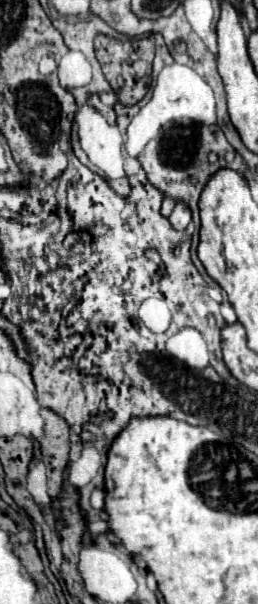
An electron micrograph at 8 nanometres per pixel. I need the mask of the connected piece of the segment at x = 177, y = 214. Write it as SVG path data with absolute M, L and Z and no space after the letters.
M178 200L168 220L170 220L170 224L172 224L176 230L186 230L186 226L188 226L190 220L192 220L192 212L190 212L188 204L182 202L182 200Z

